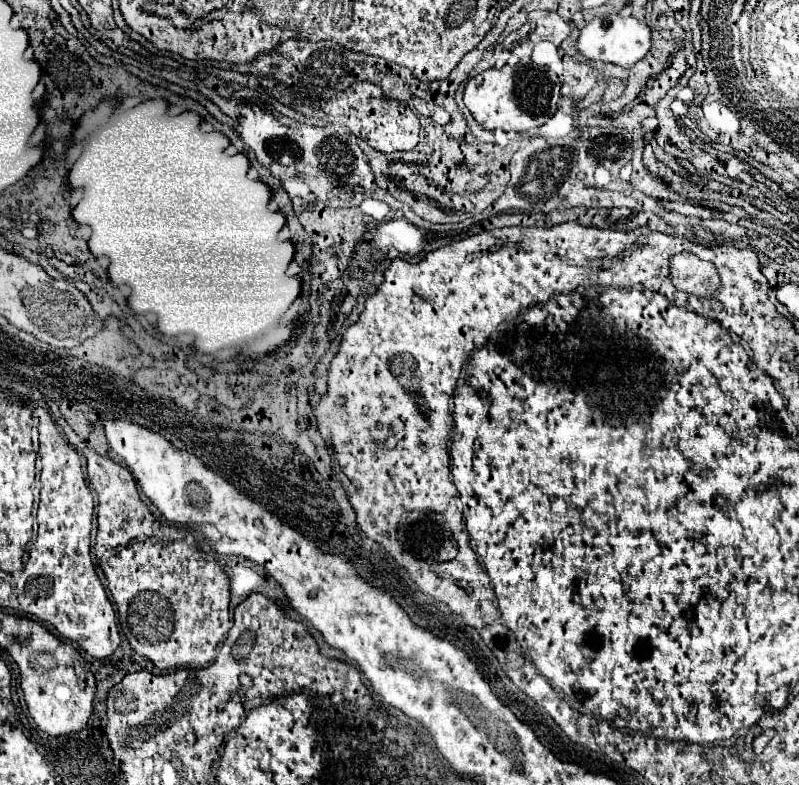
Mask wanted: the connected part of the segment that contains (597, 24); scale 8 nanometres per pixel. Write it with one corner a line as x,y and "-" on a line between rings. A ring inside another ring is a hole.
603,15
595,17
581,29
577,49
593,61
607,61
621,67
631,67
639,59
643,59
651,49
651,29
647,23
635,17
619,17
619,15

